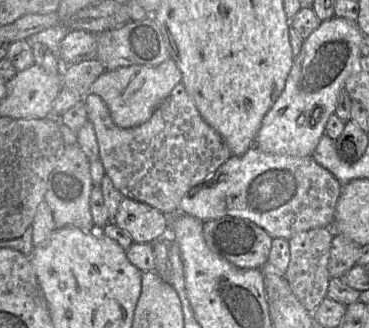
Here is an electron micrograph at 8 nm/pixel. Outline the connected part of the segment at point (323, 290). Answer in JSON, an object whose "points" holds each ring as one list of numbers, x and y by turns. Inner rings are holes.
{"points":[[316,228,300,232,288,242,290,247,290,262,285,279,300,303,309,311,314,312,327,296,329,281,328,271,330,252,334,232,330,228]]}

